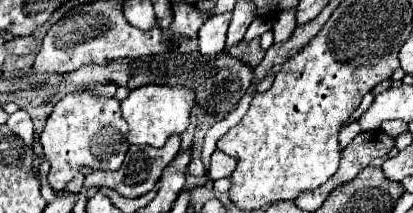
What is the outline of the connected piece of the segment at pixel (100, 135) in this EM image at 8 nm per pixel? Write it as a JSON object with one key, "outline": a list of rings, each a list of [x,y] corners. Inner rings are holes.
{"outline":[[[77,91],[77,93],[69,93],[65,95],[55,107],[53,113],[49,115],[45,129],[41,133],[41,145],[43,145],[43,153],[51,165],[49,169],[49,185],[55,191],[63,191],[65,185],[79,173],[79,167],[91,167],[91,169],[105,169],[105,171],[115,171],[121,167],[121,161],[125,159],[125,153],[129,149],[129,145],[125,145],[125,135],[127,135],[127,123],[121,117],[119,111],[119,101],[113,97],[93,97],[85,91]]]}

